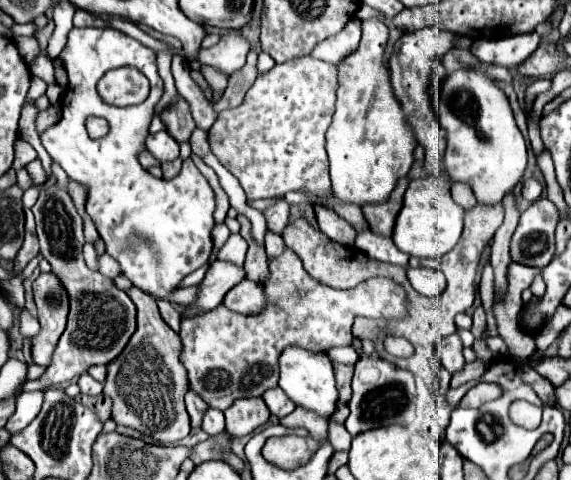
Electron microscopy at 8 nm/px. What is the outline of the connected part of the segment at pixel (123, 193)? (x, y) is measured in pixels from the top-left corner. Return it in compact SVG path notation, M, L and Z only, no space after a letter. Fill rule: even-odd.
M73 28L73 32L69 32L67 46L59 54L59 60L69 74L67 88L71 90L63 96L61 120L41 134L41 142L49 152L49 156L53 158L53 162L57 162L73 182L85 186L87 190L85 210L93 218L99 236L105 242L107 254L111 254L121 264L121 272L133 282L133 286L137 286L151 298L167 300L169 294L179 286L179 282L197 268L201 268L211 254L211 230L215 226L213 222L215 192L191 158L183 162L181 172L171 180L151 176L137 160L137 154L145 148L145 136L149 134L147 128L153 118L153 106L157 104L163 92L161 76L157 72L157 54L151 48L143 46L141 42L133 40L131 36L113 28ZM117 66L137 66L149 78L151 94L143 104L119 108L103 102L103 98L95 92L95 84L99 82L99 78L107 70ZM89 116L105 118L111 128L109 136L101 140L91 140L85 128L85 120Z

